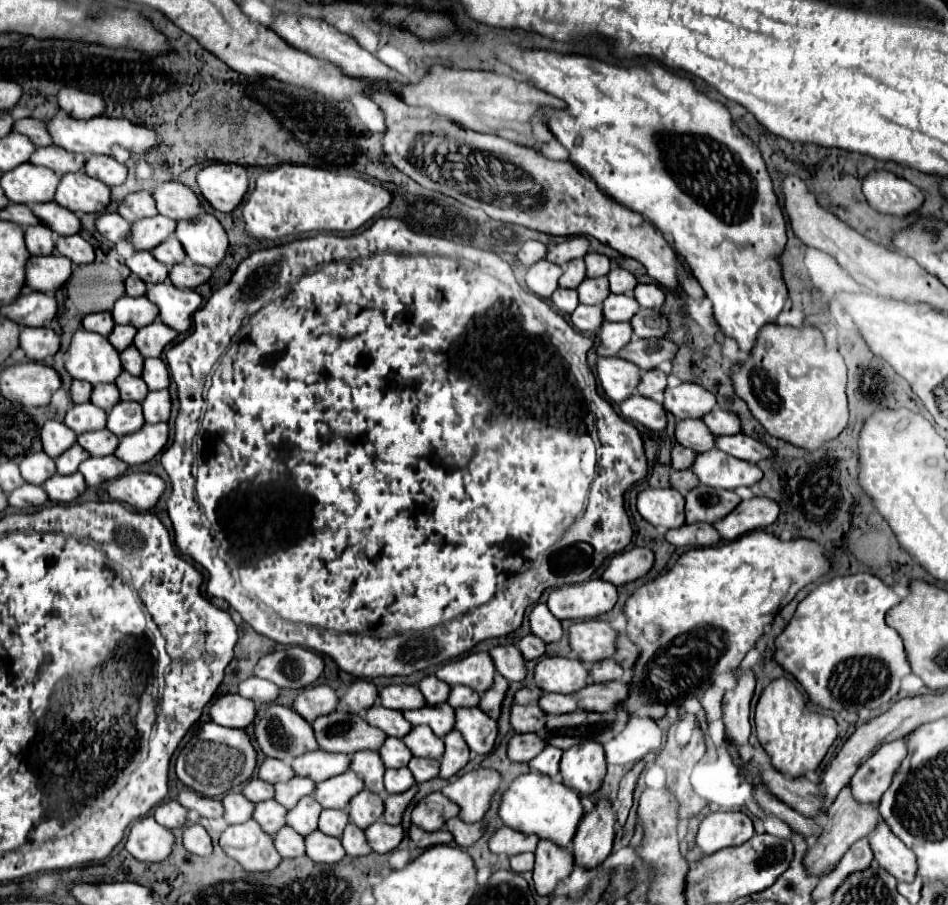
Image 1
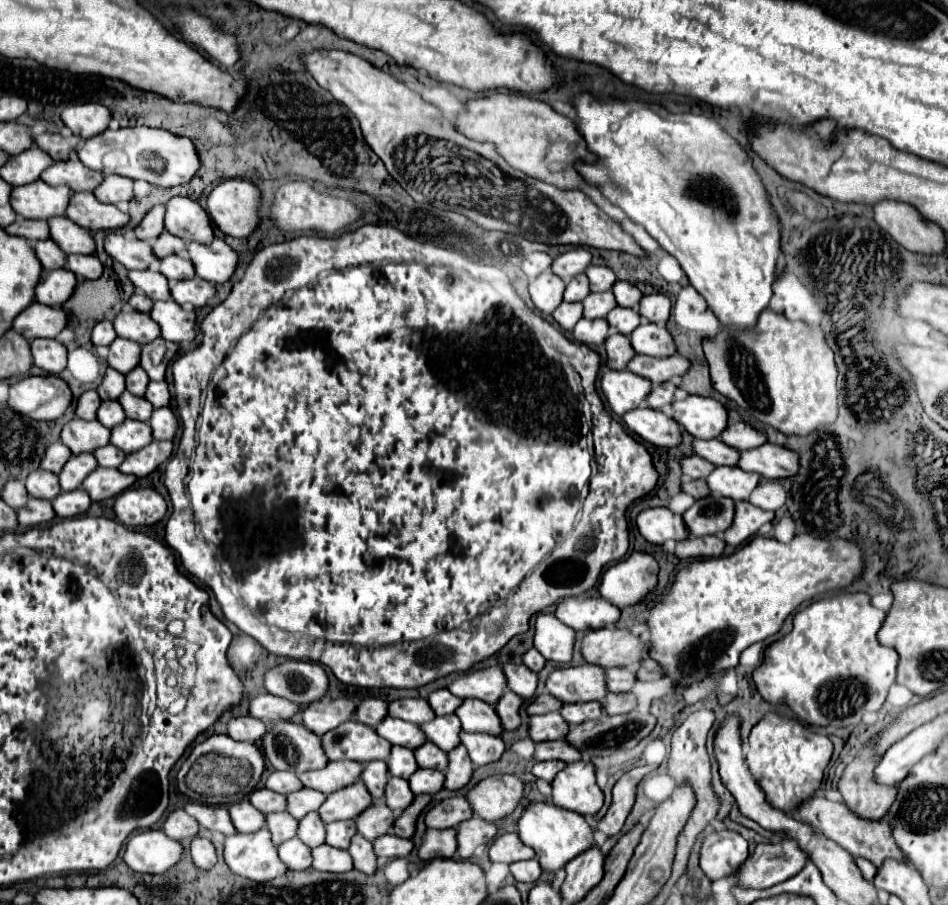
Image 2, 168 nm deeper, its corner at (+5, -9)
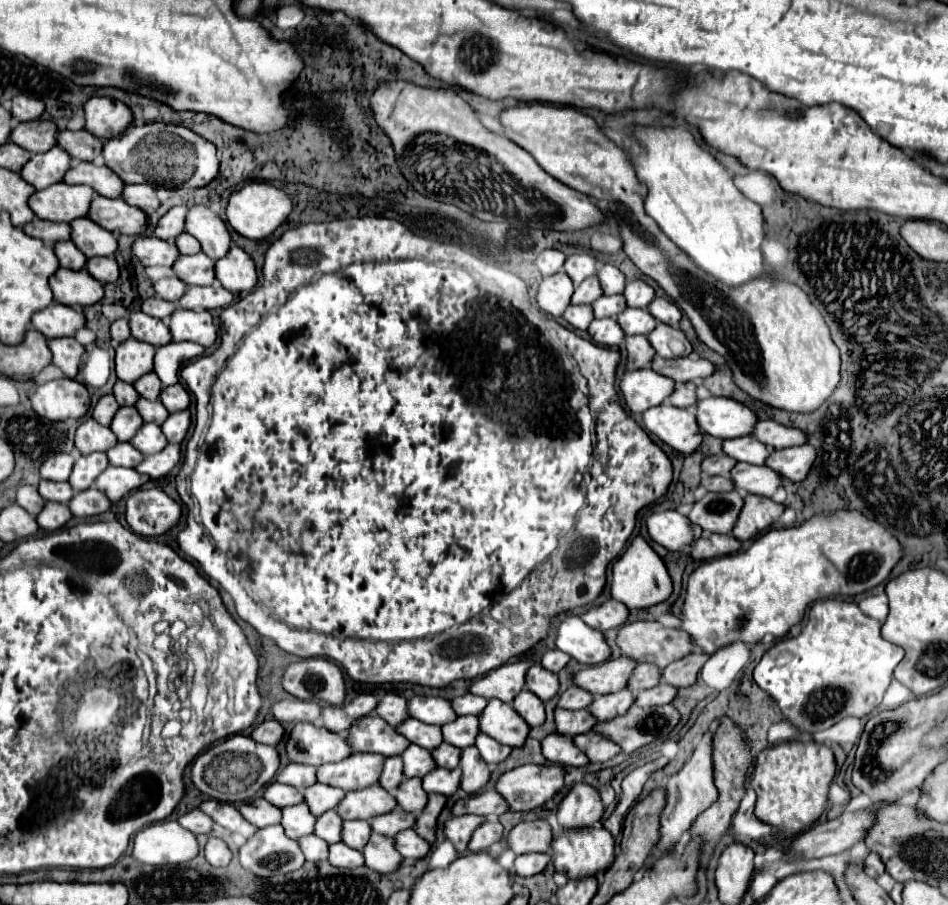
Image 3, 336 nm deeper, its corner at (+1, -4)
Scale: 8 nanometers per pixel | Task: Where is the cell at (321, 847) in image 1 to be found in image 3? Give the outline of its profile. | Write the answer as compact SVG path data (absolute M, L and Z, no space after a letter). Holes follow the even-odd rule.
M342 841L330 845L330 855L328 855L330 865L336 867L360 867L364 863L364 857L360 851L346 847Z

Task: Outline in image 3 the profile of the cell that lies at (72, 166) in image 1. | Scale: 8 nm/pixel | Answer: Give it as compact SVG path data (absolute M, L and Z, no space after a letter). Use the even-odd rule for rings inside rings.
M72 161L70 169L64 175L64 183L88 185L96 193L110 199L116 199L120 195L120 189L124 187L120 177L112 169L98 161Z

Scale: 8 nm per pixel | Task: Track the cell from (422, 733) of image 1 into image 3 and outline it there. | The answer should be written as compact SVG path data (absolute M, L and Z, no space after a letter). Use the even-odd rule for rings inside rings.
M440 743L436 749L430 751L436 765L438 767L446 767L446 769L452 769L460 763L460 749L450 745L450 743Z

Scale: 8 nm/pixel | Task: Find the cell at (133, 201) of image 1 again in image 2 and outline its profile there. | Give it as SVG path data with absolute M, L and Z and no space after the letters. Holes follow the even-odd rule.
M154 206L144 220L140 222L140 226L134 230L136 238L144 240L144 242L154 242L162 232L164 232L164 206Z

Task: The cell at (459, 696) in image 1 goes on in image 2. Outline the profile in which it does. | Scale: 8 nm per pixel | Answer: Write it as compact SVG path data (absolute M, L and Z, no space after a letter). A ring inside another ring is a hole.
M468 698L456 710L456 716L460 718L464 732L484 732L496 736L502 736L504 732L504 728L500 728L500 718L496 718L494 706L488 702Z

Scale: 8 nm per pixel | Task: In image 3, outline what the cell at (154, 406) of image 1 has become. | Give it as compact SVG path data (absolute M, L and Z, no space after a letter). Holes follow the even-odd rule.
M184 409L168 415L168 419L162 423L162 433L166 435L168 443L182 443L188 427L190 427L190 411Z

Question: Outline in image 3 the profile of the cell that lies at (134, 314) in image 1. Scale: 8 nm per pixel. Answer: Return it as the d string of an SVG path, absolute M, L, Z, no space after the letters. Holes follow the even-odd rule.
M136 311L136 313L130 315L130 331L132 331L134 339L146 341L154 347L160 347L160 345L166 345L166 343L172 341L168 327L160 319L150 317L142 311Z

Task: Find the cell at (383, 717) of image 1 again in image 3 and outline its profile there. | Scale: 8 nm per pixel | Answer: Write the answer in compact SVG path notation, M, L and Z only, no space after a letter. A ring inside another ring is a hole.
M412 717L404 719L396 727L396 731L400 735L404 735L410 743L416 743L416 745L428 749L428 751L442 743L442 733L440 733L440 727L438 725L424 725L422 721L416 721Z

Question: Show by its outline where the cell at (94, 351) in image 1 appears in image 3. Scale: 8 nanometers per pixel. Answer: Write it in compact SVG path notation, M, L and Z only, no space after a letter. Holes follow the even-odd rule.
M116 381L116 385L114 385L114 397L116 397L116 401L118 401L118 405L134 405L136 403L136 399L140 397L138 393L136 393L136 389L134 389L134 385L128 385L128 383L124 383L124 381Z

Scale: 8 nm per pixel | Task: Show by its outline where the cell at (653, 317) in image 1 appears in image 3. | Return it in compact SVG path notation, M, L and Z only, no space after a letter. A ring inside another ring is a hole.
M658 323L652 333L648 333L648 341L654 347L656 355L666 359L676 359L692 353L690 341L684 337L680 329L672 329L666 323Z

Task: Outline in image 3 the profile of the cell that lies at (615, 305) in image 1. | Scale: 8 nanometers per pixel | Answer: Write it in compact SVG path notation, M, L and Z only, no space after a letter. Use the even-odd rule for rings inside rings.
M626 307L618 315L618 323L626 335L646 335L656 327L656 319L646 309Z

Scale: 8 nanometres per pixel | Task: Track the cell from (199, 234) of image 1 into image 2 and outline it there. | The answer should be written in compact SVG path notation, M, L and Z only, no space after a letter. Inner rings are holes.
M216 238L210 246L190 242L188 256L196 266L196 274L214 284L228 282L238 266L238 254L220 238Z

